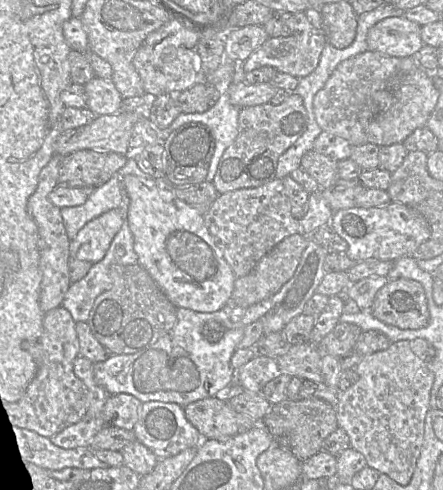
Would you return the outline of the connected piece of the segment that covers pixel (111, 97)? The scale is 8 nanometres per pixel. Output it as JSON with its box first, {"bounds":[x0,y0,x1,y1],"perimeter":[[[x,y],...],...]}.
{"bounds":[84,77,122,115],"perimeter":[[[94,77],[84,84],[86,107],[95,115],[116,114],[121,107],[122,96],[112,80]]]}

